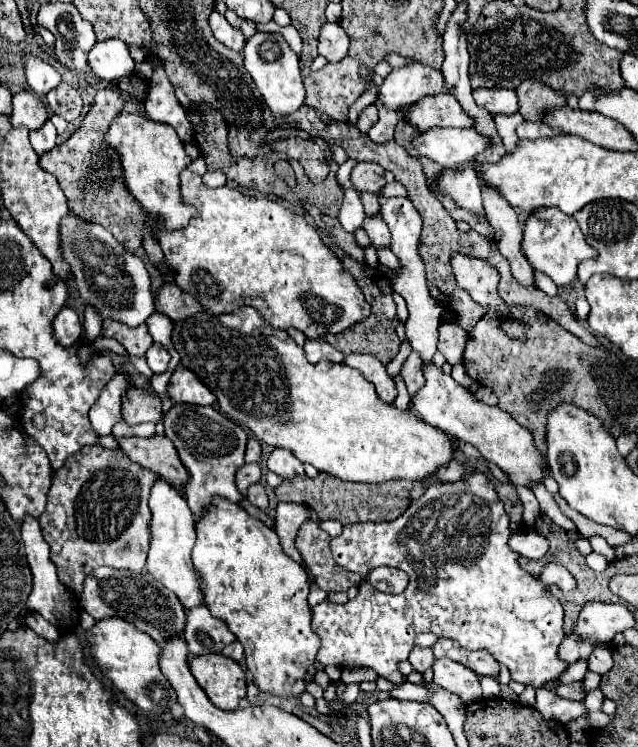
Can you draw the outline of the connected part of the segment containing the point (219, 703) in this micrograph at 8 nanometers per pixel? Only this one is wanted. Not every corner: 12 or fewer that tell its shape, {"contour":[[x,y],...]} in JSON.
{"contour":[[220,653],[188,667],[216,707],[232,711],[246,697],[246,675]]}

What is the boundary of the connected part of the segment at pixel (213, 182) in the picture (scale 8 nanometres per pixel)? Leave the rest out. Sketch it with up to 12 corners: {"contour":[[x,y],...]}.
{"contour":[[220,171],[202,175],[208,187],[220,187],[228,183],[228,177]]}

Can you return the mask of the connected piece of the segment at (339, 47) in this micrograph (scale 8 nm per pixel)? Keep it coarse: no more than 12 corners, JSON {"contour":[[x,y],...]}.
{"contour":[[326,23],[318,53],[330,63],[348,53],[348,35],[338,23]]}

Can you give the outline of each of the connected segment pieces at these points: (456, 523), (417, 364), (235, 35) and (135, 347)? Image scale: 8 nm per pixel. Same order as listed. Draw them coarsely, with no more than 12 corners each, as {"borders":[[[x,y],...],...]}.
{"borders":[[[480,471],[394,521],[336,563],[410,575],[312,609],[316,659],[402,683],[430,631],[544,687],[564,609],[522,571]],[[418,353],[404,361],[400,377],[410,397],[424,387]],[[218,11],[210,15],[210,27],[218,41],[242,51],[246,37]],[[146,323],[102,325],[102,337],[116,339],[126,353],[144,357],[154,343]]]}

